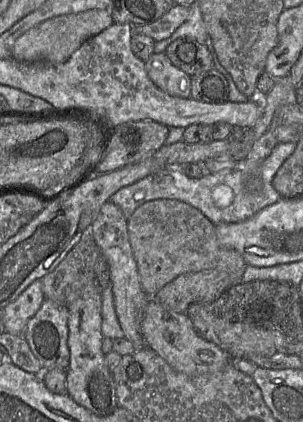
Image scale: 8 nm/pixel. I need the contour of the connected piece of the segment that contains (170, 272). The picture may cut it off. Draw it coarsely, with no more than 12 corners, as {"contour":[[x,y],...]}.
{"contour":[[177,199],[127,220],[140,283],[155,295],[181,274],[246,262],[216,225]]}

